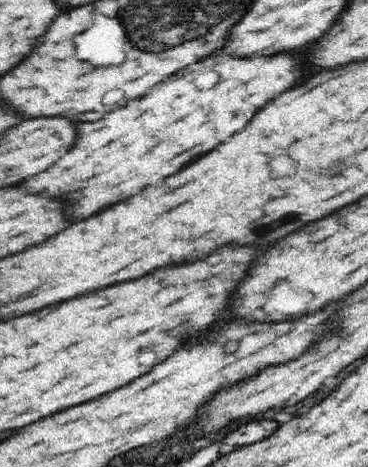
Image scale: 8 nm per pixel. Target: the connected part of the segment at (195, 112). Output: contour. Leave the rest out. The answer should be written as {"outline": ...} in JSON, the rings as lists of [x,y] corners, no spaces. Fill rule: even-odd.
{"outline":[[[276,54],[276,56],[260,56],[260,58],[238,58],[238,56],[214,56],[202,62],[190,64],[176,72],[172,78],[162,82],[158,88],[152,88],[148,94],[130,100],[126,108],[118,108],[106,114],[98,122],[84,122],[78,124],[78,140],[58,164],[40,172],[38,176],[26,178],[20,188],[32,194],[48,194],[62,202],[72,204],[68,214],[82,220],[90,218],[94,212],[120,202],[128,200],[130,196],[142,192],[150,184],[162,184],[166,176],[182,170],[188,162],[196,160],[198,156],[214,150],[218,144],[224,144],[234,134],[242,132],[252,116],[272,98],[278,94],[294,88],[304,78],[306,64],[294,54]]]}

